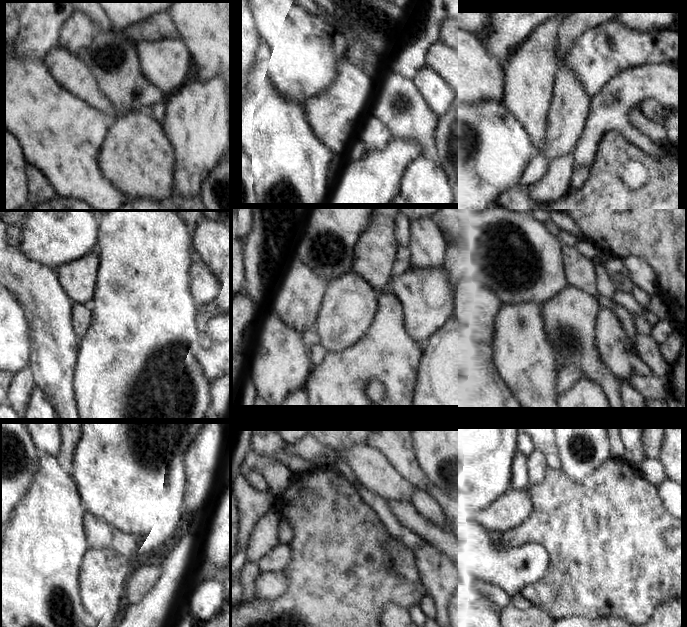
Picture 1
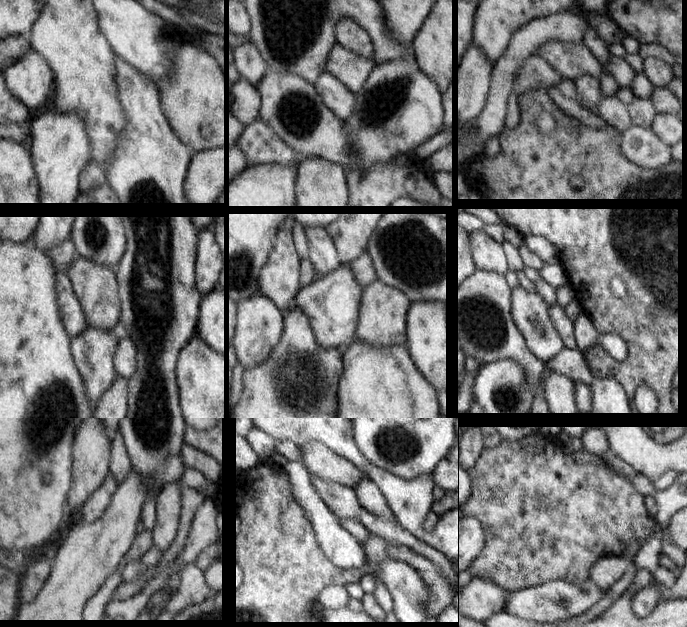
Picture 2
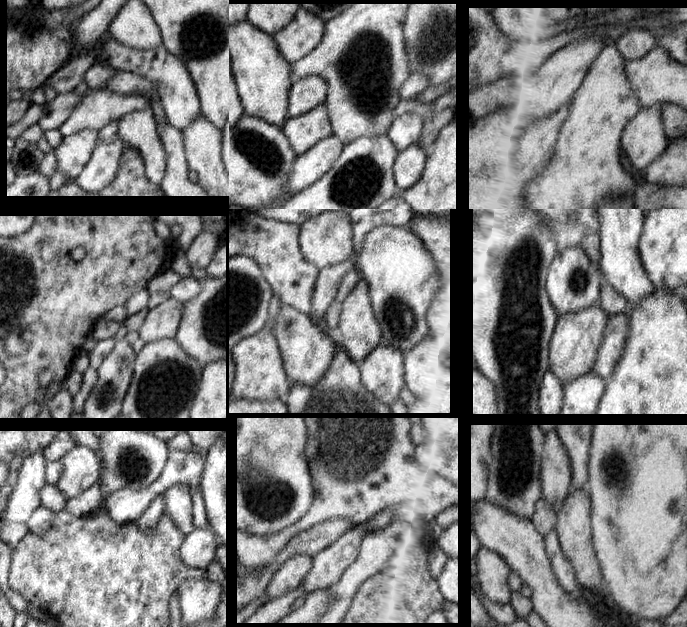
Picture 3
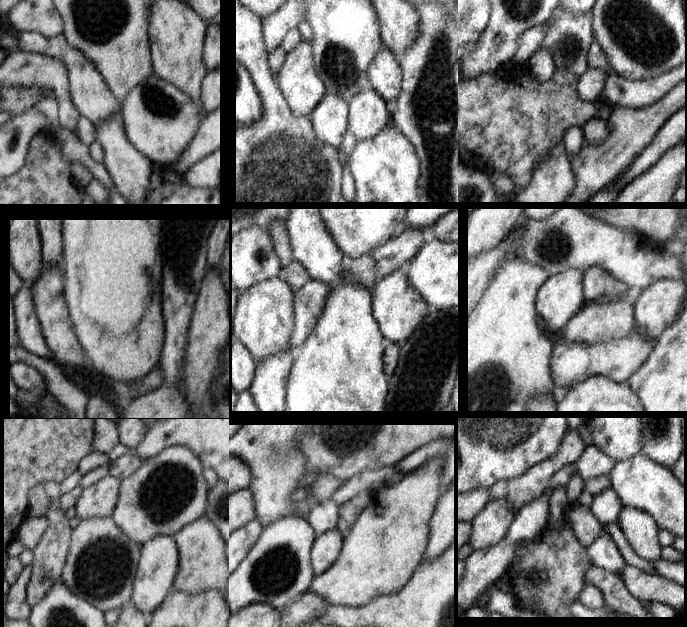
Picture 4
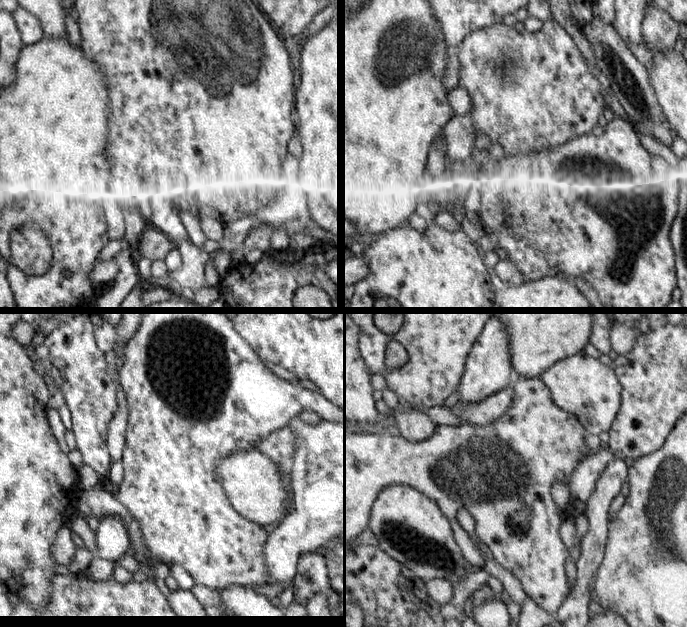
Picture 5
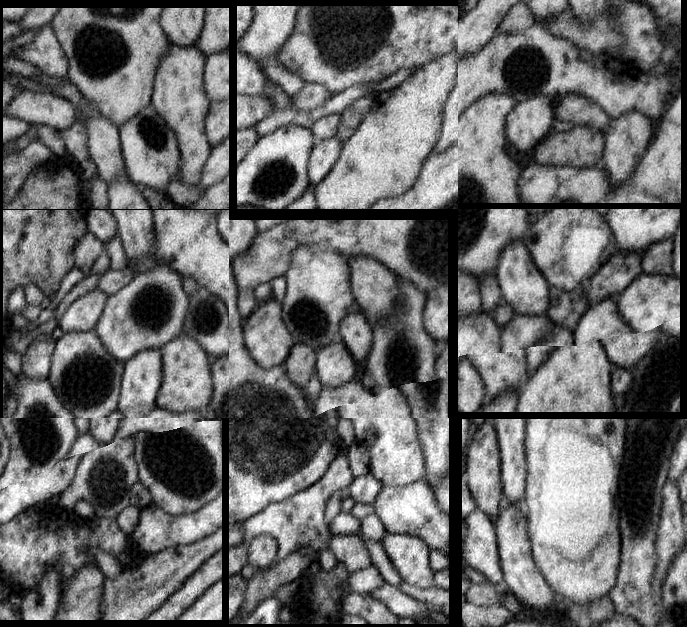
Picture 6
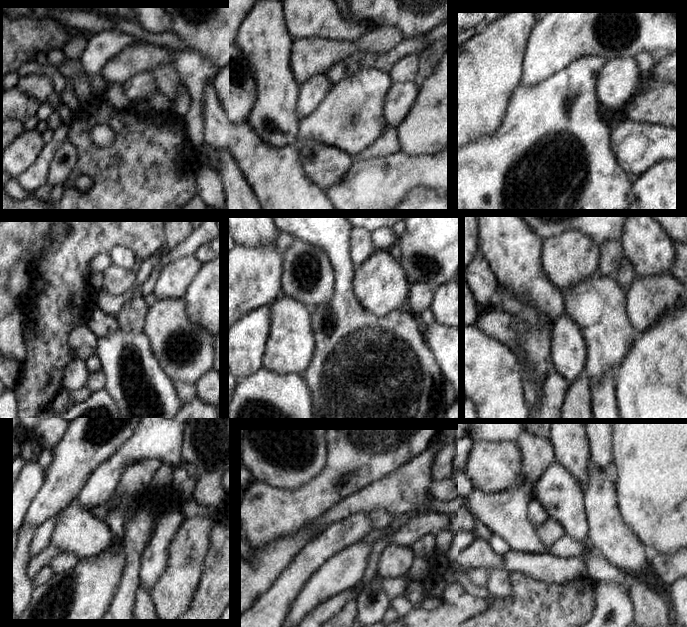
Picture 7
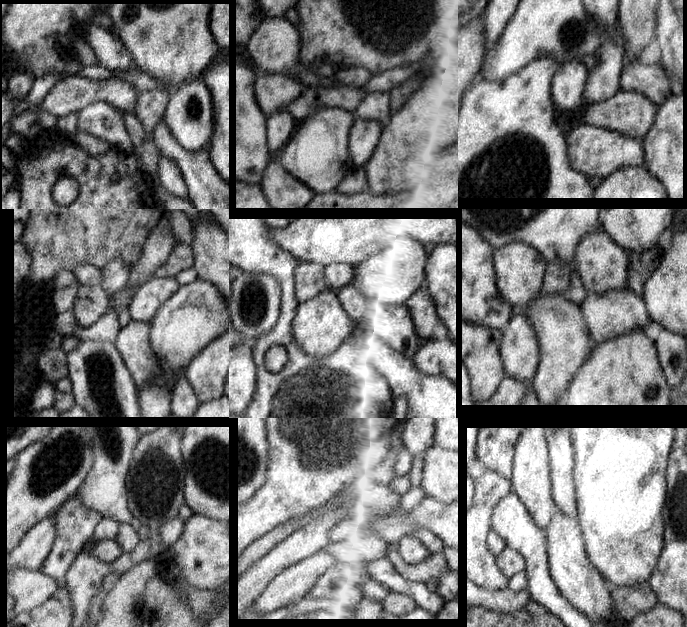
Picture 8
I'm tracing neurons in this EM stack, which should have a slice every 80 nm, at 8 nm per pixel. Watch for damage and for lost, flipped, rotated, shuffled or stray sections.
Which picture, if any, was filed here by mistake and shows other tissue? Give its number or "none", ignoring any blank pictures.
5

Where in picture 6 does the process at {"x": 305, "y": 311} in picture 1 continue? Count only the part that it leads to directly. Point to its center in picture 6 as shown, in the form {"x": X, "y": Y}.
{"x": 336, "y": 366}

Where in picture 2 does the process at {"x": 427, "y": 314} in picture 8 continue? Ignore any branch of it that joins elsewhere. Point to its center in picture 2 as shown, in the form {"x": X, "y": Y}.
{"x": 207, "y": 255}

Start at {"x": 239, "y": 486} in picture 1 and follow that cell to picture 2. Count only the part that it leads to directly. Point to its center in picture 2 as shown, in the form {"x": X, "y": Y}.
{"x": 190, "y": 501}

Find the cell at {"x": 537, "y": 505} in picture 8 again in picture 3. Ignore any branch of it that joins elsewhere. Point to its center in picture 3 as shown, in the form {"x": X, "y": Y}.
{"x": 557, "y": 467}

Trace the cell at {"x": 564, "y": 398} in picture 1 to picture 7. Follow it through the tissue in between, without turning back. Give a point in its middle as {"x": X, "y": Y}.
{"x": 146, "y": 398}

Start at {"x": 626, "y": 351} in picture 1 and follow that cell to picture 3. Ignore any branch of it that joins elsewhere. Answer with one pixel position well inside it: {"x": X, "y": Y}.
{"x": 115, "y": 374}

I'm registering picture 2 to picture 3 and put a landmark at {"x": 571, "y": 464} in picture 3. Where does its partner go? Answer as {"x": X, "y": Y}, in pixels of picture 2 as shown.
{"x": 97, "y": 414}

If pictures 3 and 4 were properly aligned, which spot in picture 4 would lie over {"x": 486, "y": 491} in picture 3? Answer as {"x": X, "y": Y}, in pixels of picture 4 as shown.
{"x": 632, "y": 449}

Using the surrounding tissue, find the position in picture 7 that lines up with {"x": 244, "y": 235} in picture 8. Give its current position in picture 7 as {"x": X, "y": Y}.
{"x": 286, "y": 186}

